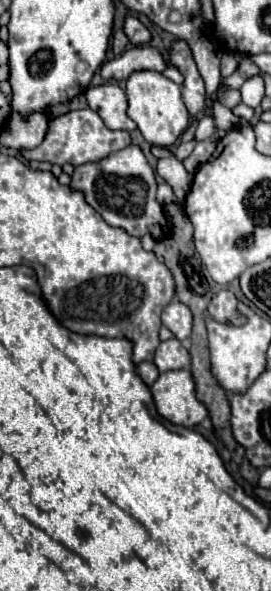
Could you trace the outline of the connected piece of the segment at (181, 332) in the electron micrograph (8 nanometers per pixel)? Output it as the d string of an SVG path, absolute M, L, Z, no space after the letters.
M171 302L163 314L161 314L161 320L163 320L163 326L167 326L179 340L185 340L191 336L191 310L189 306L185 306L183 302Z

